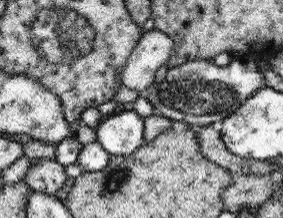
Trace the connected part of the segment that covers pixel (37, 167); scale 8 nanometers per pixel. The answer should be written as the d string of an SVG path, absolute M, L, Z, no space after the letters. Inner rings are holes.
M32 158L31 161L33 162L24 177L30 189L57 196L67 179L65 167L53 158Z

